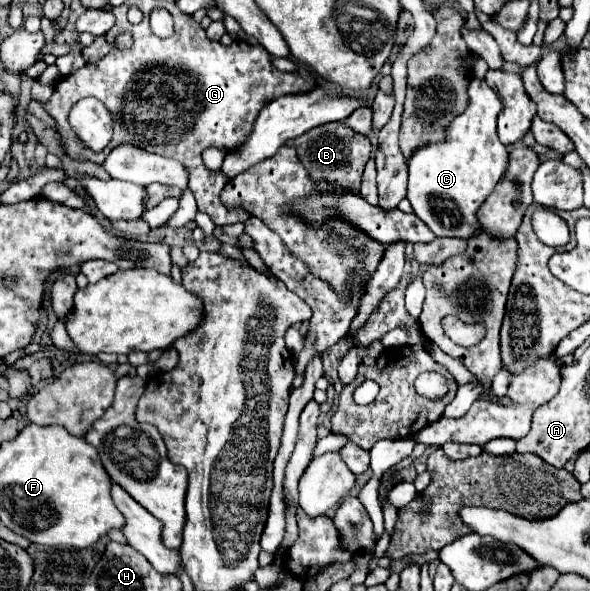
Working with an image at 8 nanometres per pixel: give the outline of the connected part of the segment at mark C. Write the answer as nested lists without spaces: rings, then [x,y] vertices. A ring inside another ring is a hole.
[[[473,78],[469,84],[469,100],[467,110],[447,128],[445,142],[421,146],[409,160],[407,198],[413,212],[435,236],[467,240],[479,232],[477,210],[507,168],[509,152],[497,138],[497,116],[501,112],[499,96],[485,80]]]

